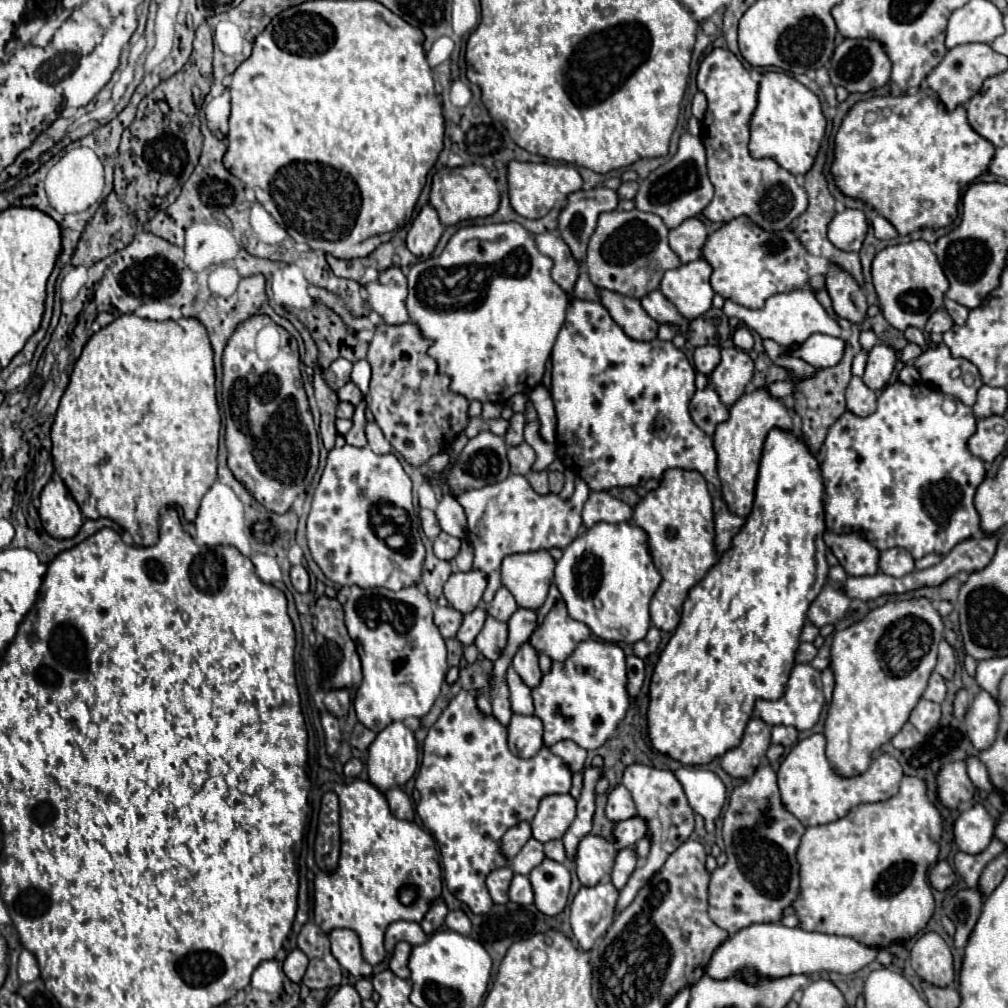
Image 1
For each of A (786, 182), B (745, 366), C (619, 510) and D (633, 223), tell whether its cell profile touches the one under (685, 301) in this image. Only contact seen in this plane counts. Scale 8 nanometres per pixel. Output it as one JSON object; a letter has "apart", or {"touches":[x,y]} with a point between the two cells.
{"A":"apart","B":"apart","C":"apart","D":{"touches":[665,272]}}

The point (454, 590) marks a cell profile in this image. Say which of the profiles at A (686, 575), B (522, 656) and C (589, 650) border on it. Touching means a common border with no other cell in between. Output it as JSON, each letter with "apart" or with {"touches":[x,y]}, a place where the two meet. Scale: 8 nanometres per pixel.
{"A":"apart","B":"apart","C":"apart"}

